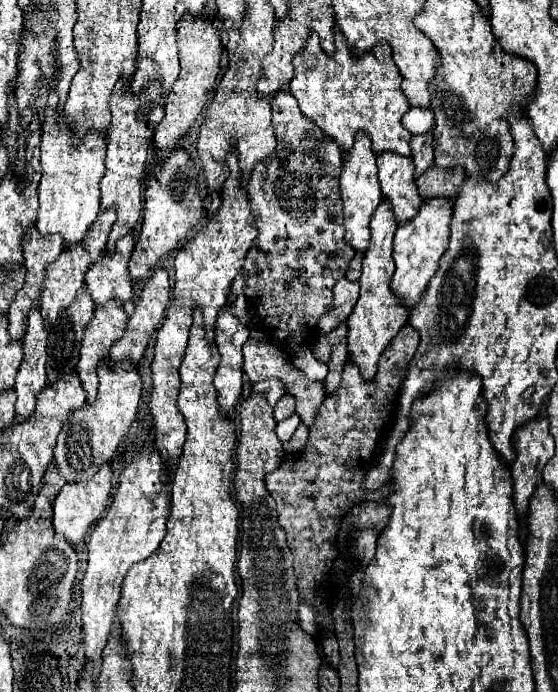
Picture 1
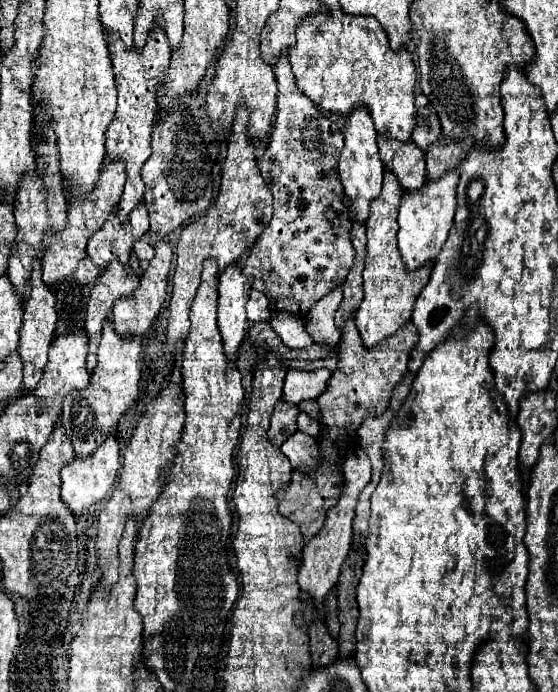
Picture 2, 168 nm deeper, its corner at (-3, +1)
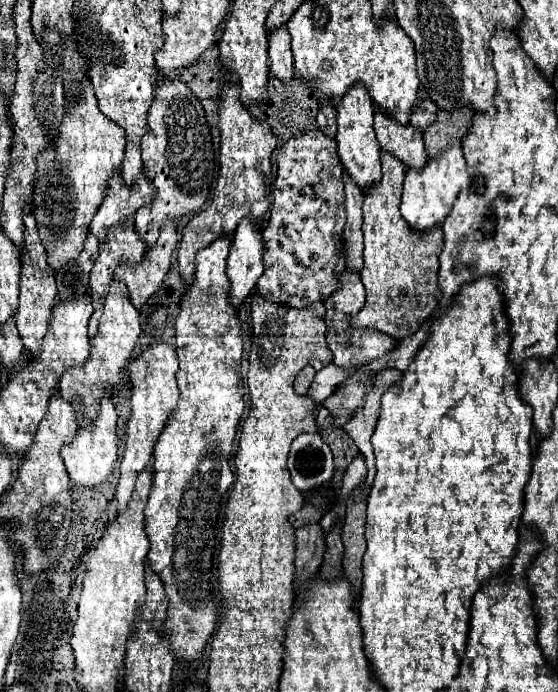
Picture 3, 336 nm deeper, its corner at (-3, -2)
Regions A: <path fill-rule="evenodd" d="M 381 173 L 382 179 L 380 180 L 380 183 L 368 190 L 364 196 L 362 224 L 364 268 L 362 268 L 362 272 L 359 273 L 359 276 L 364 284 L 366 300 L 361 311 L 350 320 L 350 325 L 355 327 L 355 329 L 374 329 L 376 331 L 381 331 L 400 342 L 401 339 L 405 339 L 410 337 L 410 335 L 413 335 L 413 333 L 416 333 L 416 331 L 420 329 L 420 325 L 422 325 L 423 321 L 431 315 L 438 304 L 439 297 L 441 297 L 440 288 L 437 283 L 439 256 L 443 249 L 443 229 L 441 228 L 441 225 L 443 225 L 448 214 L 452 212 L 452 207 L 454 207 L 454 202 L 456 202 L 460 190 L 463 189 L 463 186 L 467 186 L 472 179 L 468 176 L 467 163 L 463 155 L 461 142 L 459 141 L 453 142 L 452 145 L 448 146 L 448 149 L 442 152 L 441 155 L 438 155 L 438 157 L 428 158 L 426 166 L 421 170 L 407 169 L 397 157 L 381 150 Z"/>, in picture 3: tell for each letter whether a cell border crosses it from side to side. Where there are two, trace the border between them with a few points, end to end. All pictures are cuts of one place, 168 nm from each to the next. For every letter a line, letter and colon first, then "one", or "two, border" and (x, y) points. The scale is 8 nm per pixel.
A: two, border (407, 169), (398, 206), (403, 221), (417, 234), (421, 234), (437, 225), (440, 226)

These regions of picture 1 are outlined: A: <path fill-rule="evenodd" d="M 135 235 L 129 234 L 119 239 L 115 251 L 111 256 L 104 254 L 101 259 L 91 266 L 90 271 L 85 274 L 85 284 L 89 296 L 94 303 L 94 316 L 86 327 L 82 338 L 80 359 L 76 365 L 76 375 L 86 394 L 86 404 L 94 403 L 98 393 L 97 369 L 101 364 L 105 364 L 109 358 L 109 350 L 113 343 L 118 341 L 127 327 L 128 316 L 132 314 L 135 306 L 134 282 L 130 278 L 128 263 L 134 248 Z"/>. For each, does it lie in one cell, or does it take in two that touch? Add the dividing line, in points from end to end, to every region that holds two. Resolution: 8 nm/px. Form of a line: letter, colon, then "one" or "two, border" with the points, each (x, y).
A: two, border (94, 308), (115, 299), (128, 315)

